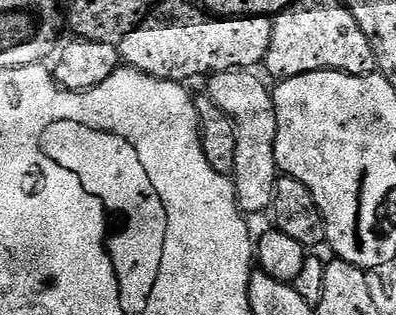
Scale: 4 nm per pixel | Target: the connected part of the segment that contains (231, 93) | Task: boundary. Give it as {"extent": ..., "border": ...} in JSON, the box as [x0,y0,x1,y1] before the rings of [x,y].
{"extent":[208,70,279,212],"border":[[[252,70],[219,71],[208,80],[209,98],[231,117],[235,125],[235,169],[231,176],[233,188],[237,191],[237,205],[242,212],[268,212],[273,205],[275,185],[279,178],[275,161],[275,133],[277,118],[273,104],[272,90],[256,79]]]}

